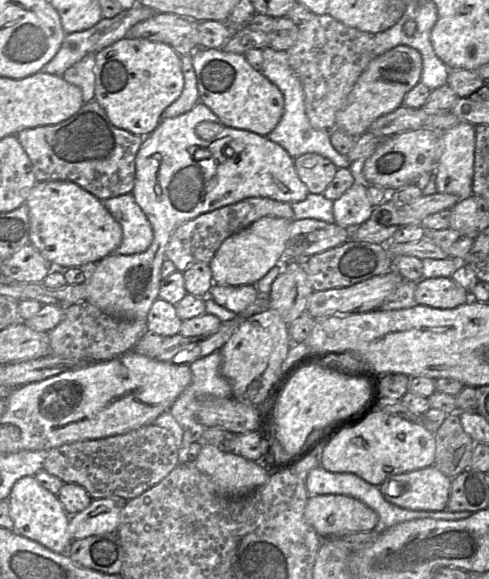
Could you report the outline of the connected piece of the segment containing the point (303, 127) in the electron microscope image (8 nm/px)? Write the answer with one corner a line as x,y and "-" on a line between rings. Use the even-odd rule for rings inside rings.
266,46
262,48
262,54
264,59
263,75
275,84
284,96
284,113
282,118
267,137
283,147
293,159
306,153
316,153
331,160
337,168
349,168
351,163
348,158
336,151
331,144
330,130
316,129
310,124
305,110
303,86
289,65
287,52

